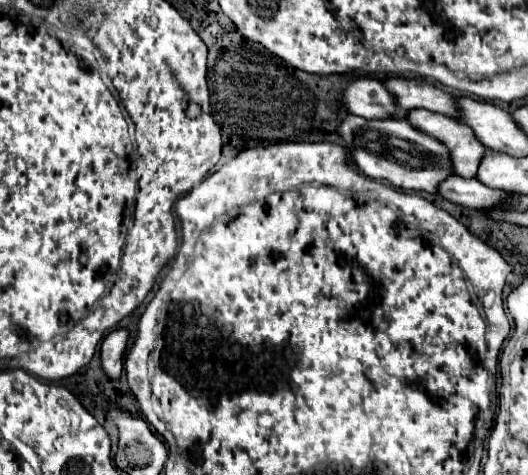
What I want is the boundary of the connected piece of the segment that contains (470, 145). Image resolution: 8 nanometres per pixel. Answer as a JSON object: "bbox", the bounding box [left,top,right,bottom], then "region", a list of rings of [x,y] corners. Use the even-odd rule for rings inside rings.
{"bbox":[406,110,486,178],"region":[[[408,110],[406,120],[420,132],[436,138],[442,142],[450,152],[450,164],[456,170],[456,174],[464,178],[474,178],[478,170],[478,160],[486,154],[486,148],[476,140],[470,128],[466,128],[460,122],[454,122],[454,118],[428,112],[428,110]]]}

